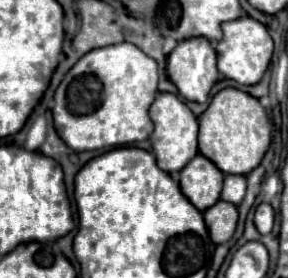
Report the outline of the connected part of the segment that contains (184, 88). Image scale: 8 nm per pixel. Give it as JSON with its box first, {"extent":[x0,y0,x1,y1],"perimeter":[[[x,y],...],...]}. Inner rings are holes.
{"extent":[167,37,219,103],"perimeter":[[[191,37],[177,43],[167,61],[169,79],[187,101],[205,103],[219,79],[217,53],[205,37]]]}

